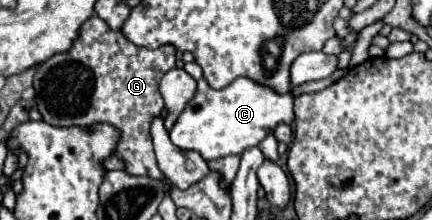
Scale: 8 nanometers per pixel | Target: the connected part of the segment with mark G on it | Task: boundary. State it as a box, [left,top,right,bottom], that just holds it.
[36,16,176,180]

